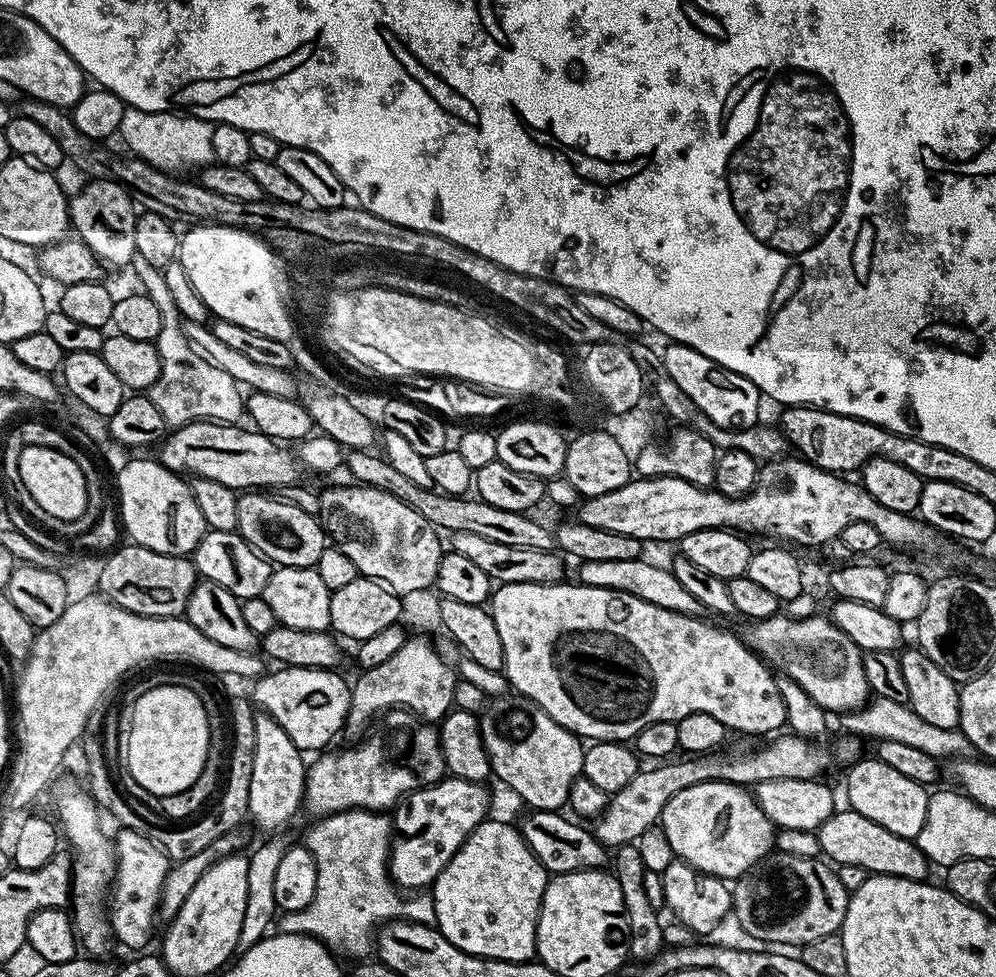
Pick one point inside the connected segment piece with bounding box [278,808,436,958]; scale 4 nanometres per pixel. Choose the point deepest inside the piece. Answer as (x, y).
(355, 894)

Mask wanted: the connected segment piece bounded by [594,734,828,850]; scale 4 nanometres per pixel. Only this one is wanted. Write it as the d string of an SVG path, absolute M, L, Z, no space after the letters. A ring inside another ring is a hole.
M795 734L777 735L769 739L765 748L756 748L753 752L744 752L741 756L720 756L721 754L702 754L697 758L673 759L645 767L634 778L634 782L618 790L608 801L603 816L595 821L596 836L609 849L615 850L622 844L632 844L646 829L653 827L664 812L666 802L690 786L698 786L711 780L726 780L730 784L755 786L766 780L778 778L802 778L814 780L828 764L828 756L819 748L819 743ZM676 760L676 761L675 761ZM672 763L673 764L668 764Z

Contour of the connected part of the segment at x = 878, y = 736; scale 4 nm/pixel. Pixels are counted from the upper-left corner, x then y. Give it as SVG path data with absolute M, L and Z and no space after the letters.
M875 697L863 708L847 713L844 717L844 730L851 735L858 735L867 739L874 737L875 741L888 740L899 742L907 746L915 746L925 754L937 758L959 758L972 756L974 749L966 734L959 727L933 726L926 722L926 718L918 718L918 714L907 704L893 702L889 699Z

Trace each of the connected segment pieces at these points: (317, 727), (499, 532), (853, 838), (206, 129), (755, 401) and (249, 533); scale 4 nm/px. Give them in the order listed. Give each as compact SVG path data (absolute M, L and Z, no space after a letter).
M280 666L275 670L277 672L269 671L253 683L256 685L253 686L252 692L250 691L250 696L255 707L272 716L274 722L278 722L278 726L282 726L282 730L286 730L286 734L290 734L290 742L294 742L294 746L298 746L301 753L316 754L327 749L331 745L328 743L336 735L338 737L341 735L344 720L348 717L352 697L349 681L344 681L339 676L339 671L326 668L285 668Z
M349 448L346 452L346 469L353 476L357 485L366 488L377 488L383 492L394 494L402 502L409 504L426 522L430 522L432 527L437 530L443 530L448 534L465 532L466 534L479 534L481 538L490 538L494 542L502 542L506 546L526 546L526 550L546 550L553 551L556 548L556 538L551 527L547 528L544 524L539 524L536 520L531 520L531 515L515 512L514 510L498 510L498 506L490 506L486 501L479 498L461 498L458 496L445 496L443 492L429 486L427 483L419 484L412 476L407 476L396 464L391 464L388 460L383 460L380 456L375 456L375 451L362 448Z
M833 812L831 818L818 829L818 835L820 851L833 865L851 862L853 866L862 866L869 874L877 876L897 876L907 880L923 881L929 879L930 861L922 854L915 840L890 834L886 826L878 826L878 822L870 822L870 818L862 818L862 814L857 812Z
M125 107L122 114L122 126L118 133L119 139L124 139L124 144L129 153L137 160L145 160L162 172L169 174L188 174L191 168L203 170L214 161L214 124L211 120L200 120L191 114L181 114L179 111L147 112L137 108Z
M672 342L667 346L669 348L662 352L666 374L678 382L686 398L690 398L690 402L694 402L694 406L698 406L698 410L710 418L710 422L735 430L753 427L759 421L756 419L760 416L762 394L754 382L750 382L750 378L734 374L734 370L726 370L726 366L706 358L706 354L698 354L698 350L685 344Z
M248 490L240 496L236 531L251 548L281 568L315 568L326 547L326 533L317 517L260 490Z

